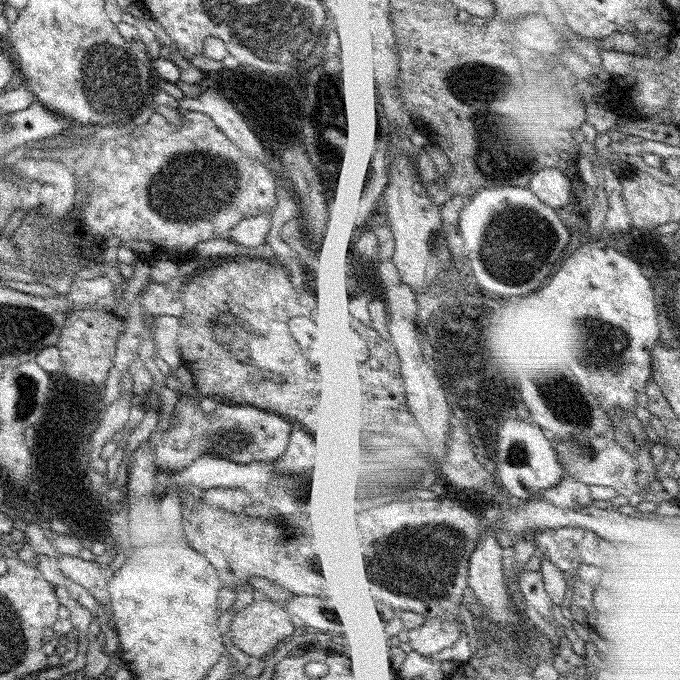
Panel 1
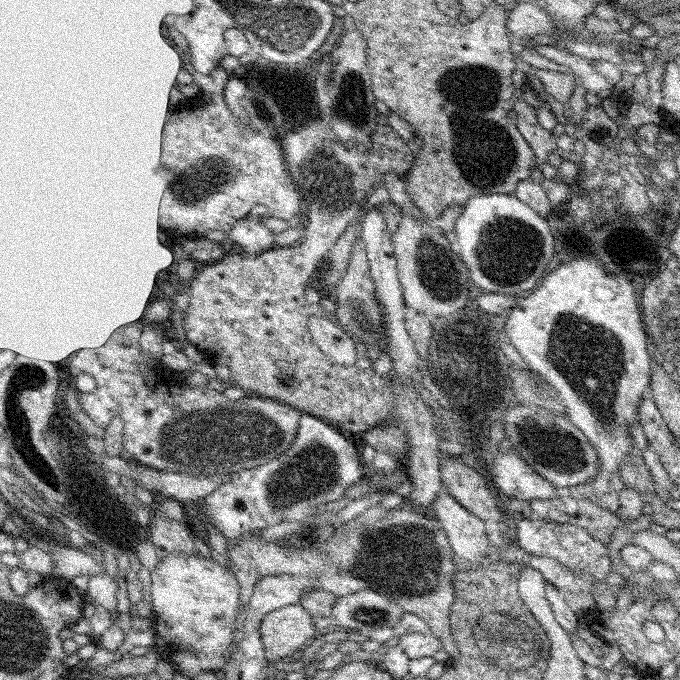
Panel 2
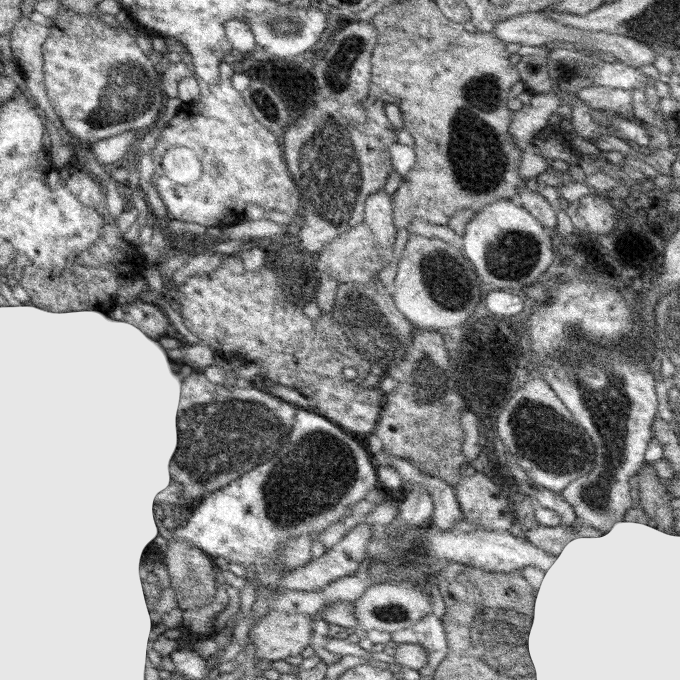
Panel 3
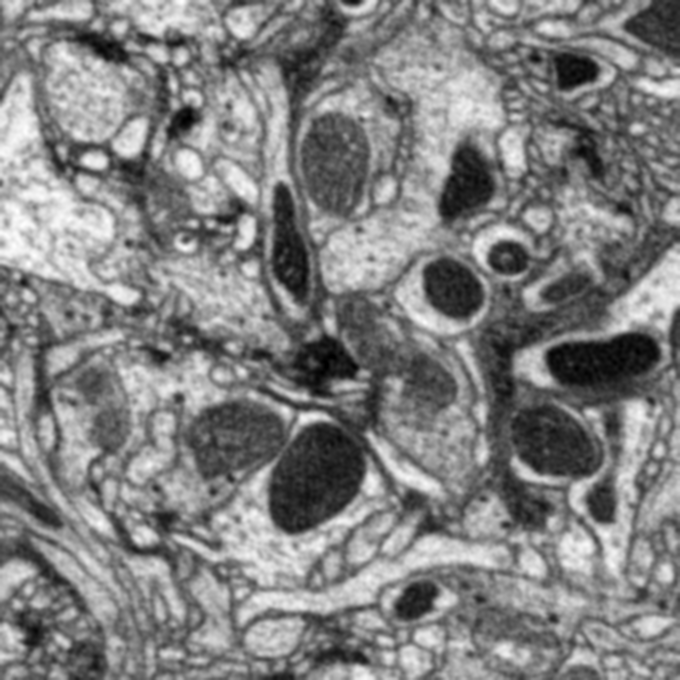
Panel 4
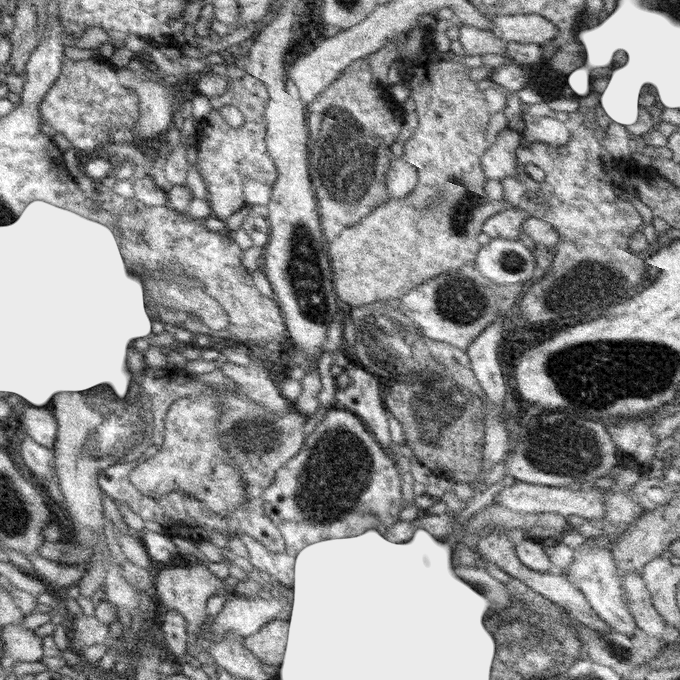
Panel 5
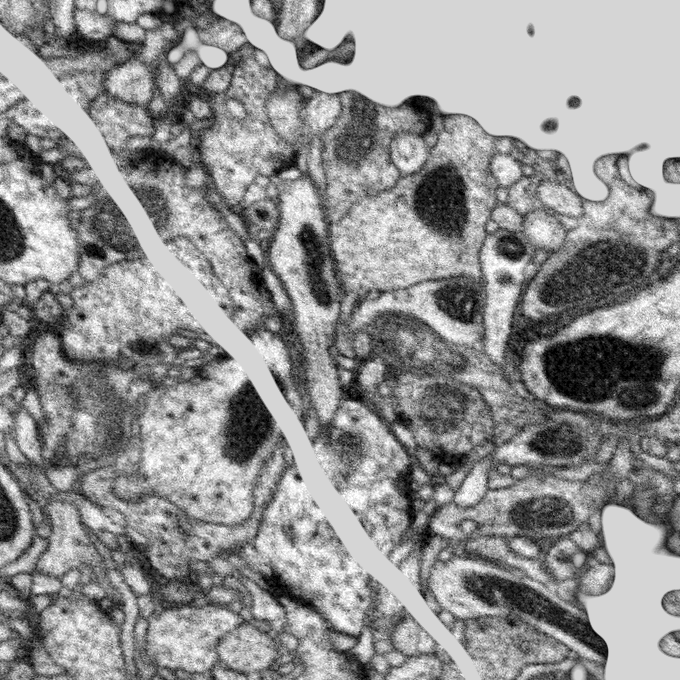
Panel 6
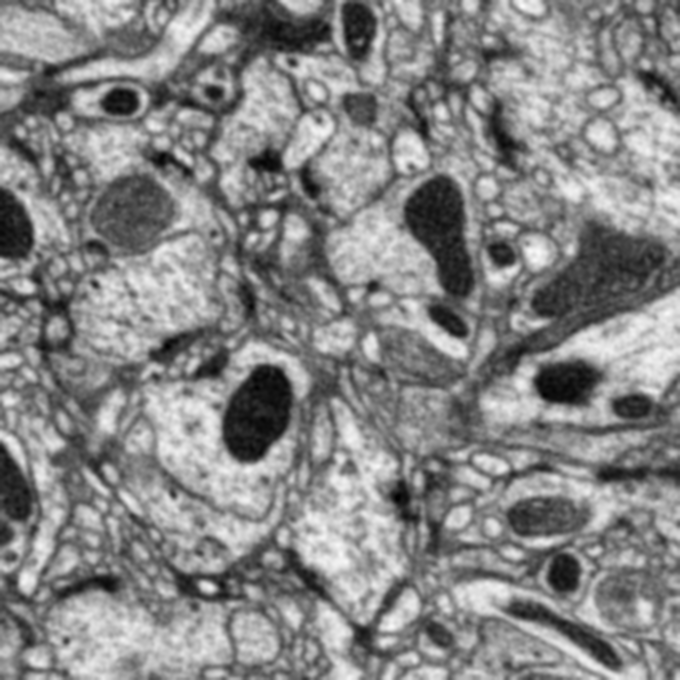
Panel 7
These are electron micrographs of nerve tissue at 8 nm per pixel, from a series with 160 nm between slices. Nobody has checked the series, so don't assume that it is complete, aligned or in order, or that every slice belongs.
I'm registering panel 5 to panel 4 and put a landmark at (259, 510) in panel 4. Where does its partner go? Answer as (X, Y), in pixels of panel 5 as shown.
(268, 514)

